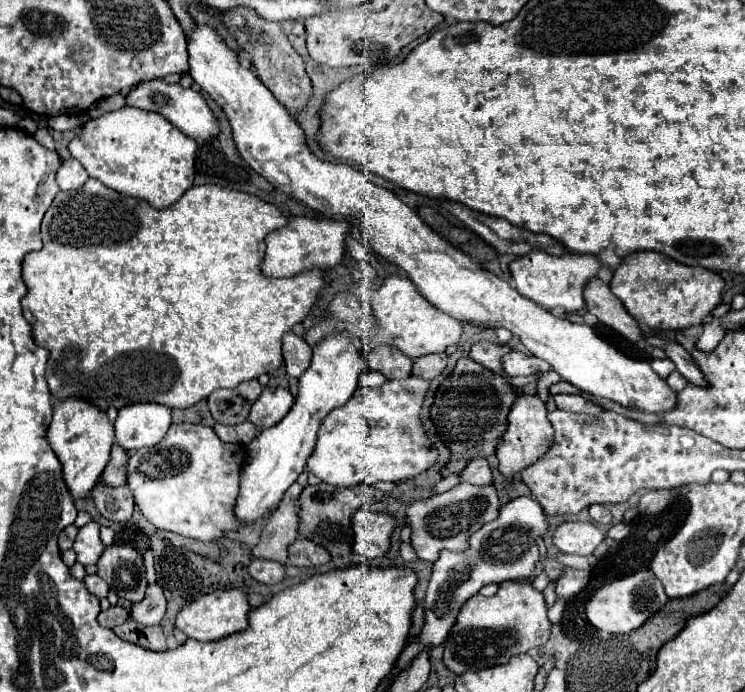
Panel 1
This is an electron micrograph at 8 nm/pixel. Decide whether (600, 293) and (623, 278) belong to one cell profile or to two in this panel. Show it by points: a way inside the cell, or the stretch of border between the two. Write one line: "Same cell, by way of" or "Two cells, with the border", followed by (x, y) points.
Two cells, with the border (610, 284), (612, 292), (620, 298), (626, 310), (643, 328)

